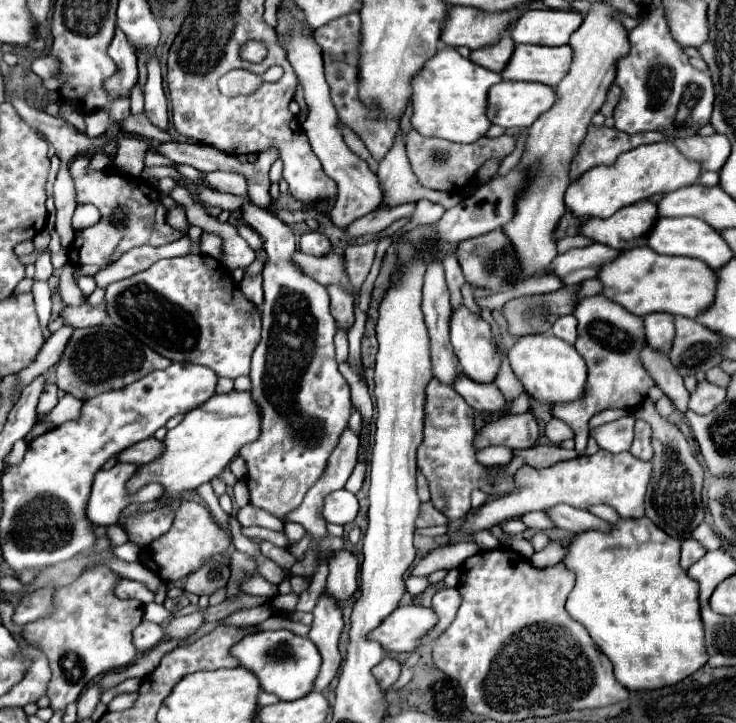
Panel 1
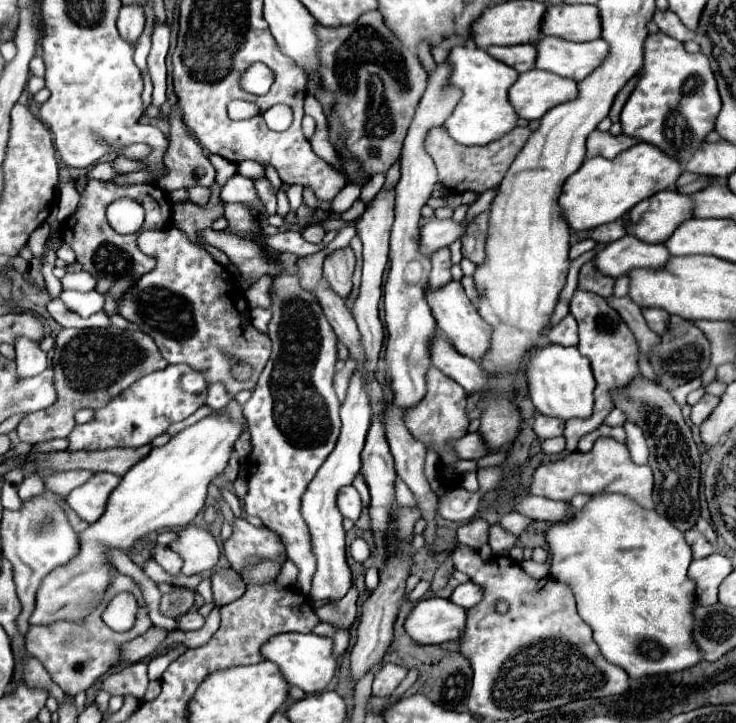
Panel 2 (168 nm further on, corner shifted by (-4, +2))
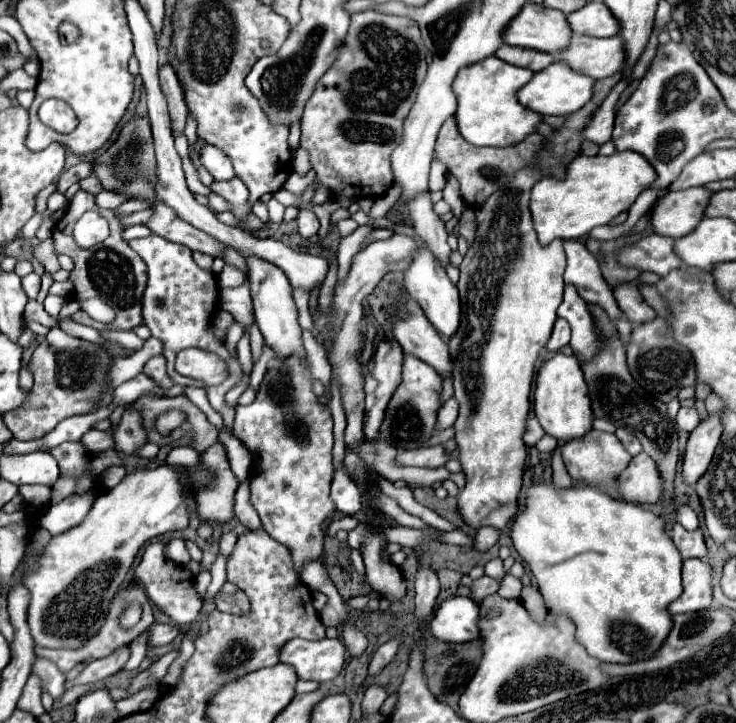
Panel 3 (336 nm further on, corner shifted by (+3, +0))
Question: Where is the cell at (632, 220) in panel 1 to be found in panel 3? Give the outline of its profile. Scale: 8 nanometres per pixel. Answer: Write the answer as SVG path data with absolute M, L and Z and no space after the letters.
M705 187L669 191L649 209L649 225L659 235L679 239L691 233L703 219L709 195Z

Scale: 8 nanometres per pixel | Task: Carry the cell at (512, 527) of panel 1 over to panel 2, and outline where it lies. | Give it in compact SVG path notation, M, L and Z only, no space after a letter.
M492 525L492 527L488 529L488 545L490 545L490 549L492 549L496 555L498 555L500 551L512 549L514 543L516 543L516 535L506 533L500 525Z

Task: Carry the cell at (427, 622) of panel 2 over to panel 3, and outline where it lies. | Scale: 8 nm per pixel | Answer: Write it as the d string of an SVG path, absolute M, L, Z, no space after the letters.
M471 597L445 599L427 621L427 631L443 643L467 643L479 637L479 607Z

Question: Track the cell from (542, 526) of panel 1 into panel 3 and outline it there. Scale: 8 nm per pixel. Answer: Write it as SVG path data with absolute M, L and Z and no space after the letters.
M481 527L475 535L475 549L479 551L487 551L489 547L493 547L499 541L499 529L495 527Z

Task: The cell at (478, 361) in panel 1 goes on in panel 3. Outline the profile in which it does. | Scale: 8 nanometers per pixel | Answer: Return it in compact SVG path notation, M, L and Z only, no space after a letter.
M417 251L417 257L413 259L413 265L409 265L409 269L405 271L403 287L409 293L409 297L413 301L417 301L417 305L423 309L425 317L433 323L433 327L443 337L451 339L453 333L457 333L457 327L461 323L461 303L459 303L457 287L449 281L447 273L437 265L437 261L433 261L433 257L429 257L429 253Z

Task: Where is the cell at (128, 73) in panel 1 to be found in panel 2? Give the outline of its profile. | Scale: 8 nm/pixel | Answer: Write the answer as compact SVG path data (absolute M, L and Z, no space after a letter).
M130 3L130 5L122 5L120 15L118 15L118 31L120 35L130 41L132 45L136 45L138 37L142 35L144 29L144 9L140 3Z

